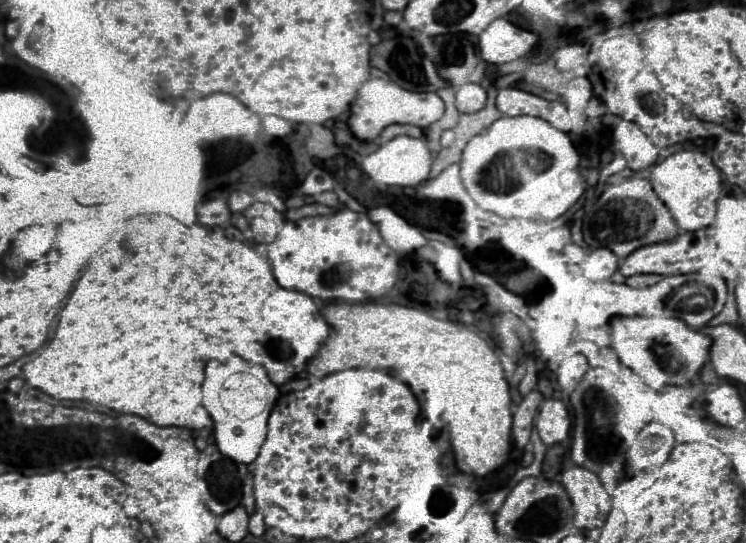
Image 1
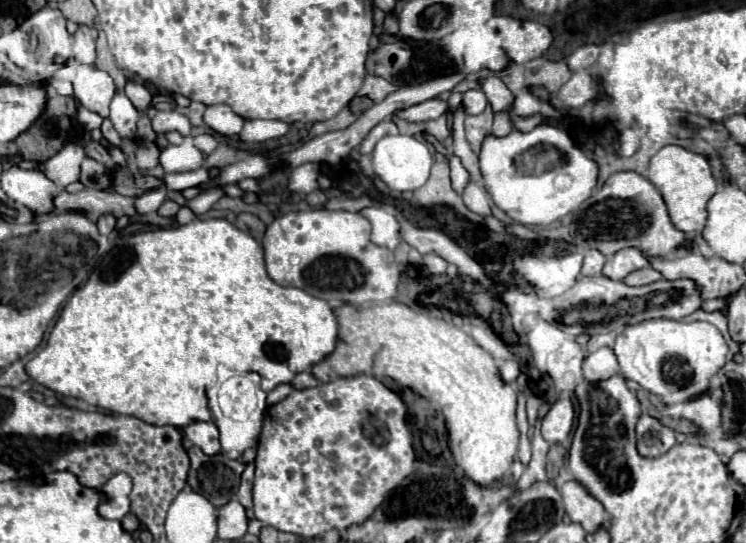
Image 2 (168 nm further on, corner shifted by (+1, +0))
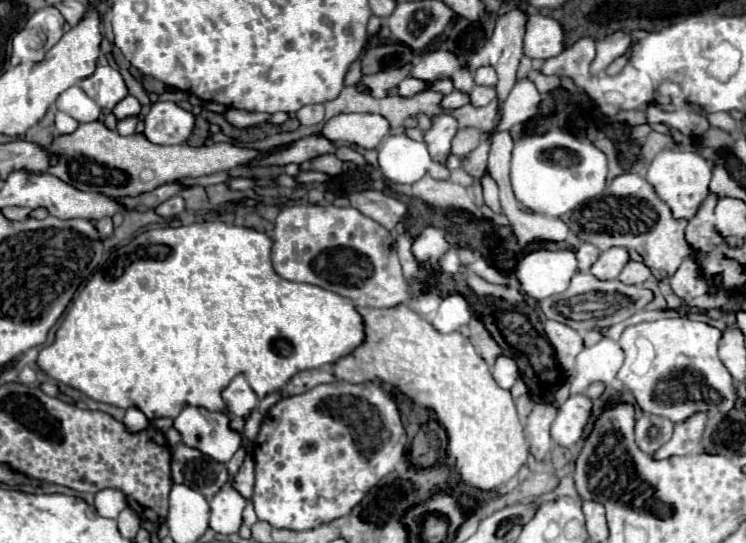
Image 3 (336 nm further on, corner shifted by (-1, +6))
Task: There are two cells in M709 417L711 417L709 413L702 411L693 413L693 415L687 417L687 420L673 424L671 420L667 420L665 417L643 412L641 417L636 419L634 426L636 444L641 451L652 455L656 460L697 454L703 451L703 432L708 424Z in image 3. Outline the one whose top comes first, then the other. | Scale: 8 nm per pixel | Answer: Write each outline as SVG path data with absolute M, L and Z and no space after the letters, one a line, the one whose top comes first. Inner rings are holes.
M706 411L693 413L687 420L674 424L671 439L652 455L656 460L672 456L694 455L703 451L702 439L711 415Z
M645 413L636 419L634 437L637 446L644 453L654 455L657 450L671 439L674 424L665 417Z

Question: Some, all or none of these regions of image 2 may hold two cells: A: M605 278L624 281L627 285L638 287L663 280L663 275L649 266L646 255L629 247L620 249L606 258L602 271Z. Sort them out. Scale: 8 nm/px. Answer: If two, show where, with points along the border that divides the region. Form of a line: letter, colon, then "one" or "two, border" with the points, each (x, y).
A: two, border (648, 266), (633, 270), (622, 280)

